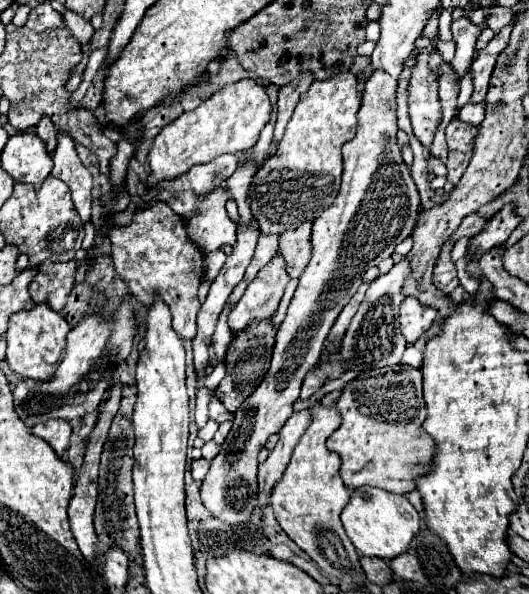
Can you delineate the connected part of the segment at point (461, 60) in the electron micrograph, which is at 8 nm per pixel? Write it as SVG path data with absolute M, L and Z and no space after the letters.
M458 18L452 20L452 34L454 34L454 42L456 42L456 56L450 62L452 72L456 74L456 82L460 82L464 78L464 74L470 68L472 62L472 54L476 50L476 40L482 34L482 30L486 28L486 22L482 24L474 24L468 18Z

